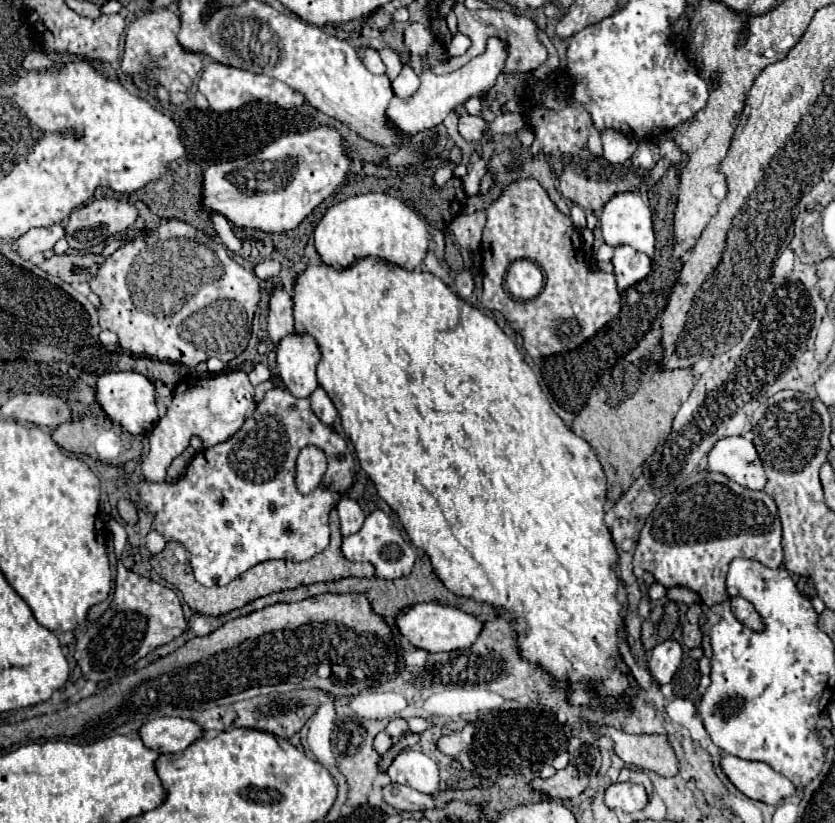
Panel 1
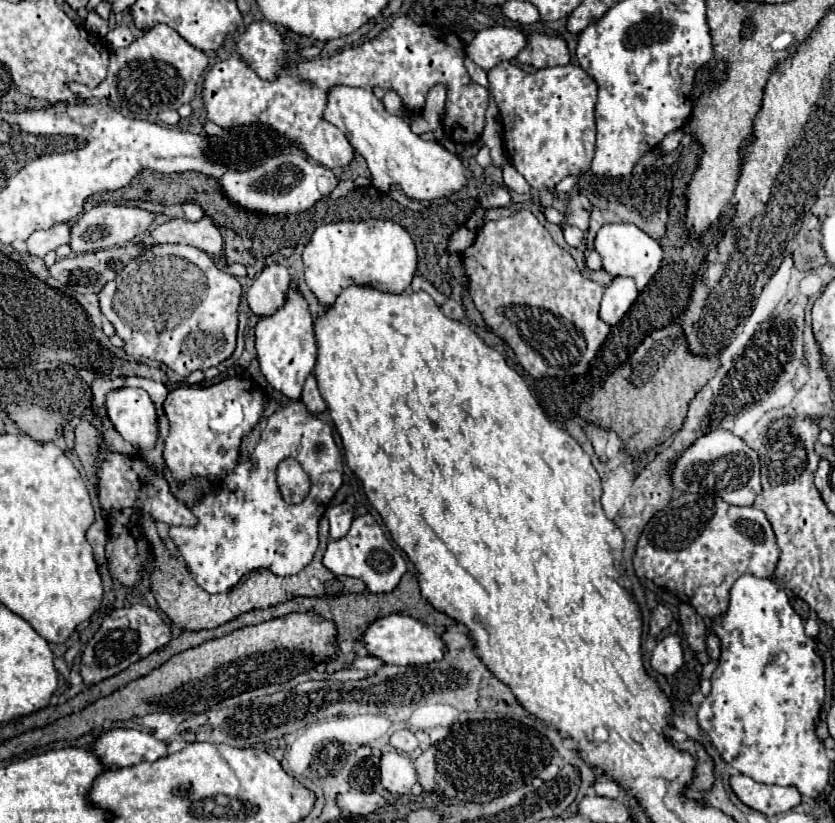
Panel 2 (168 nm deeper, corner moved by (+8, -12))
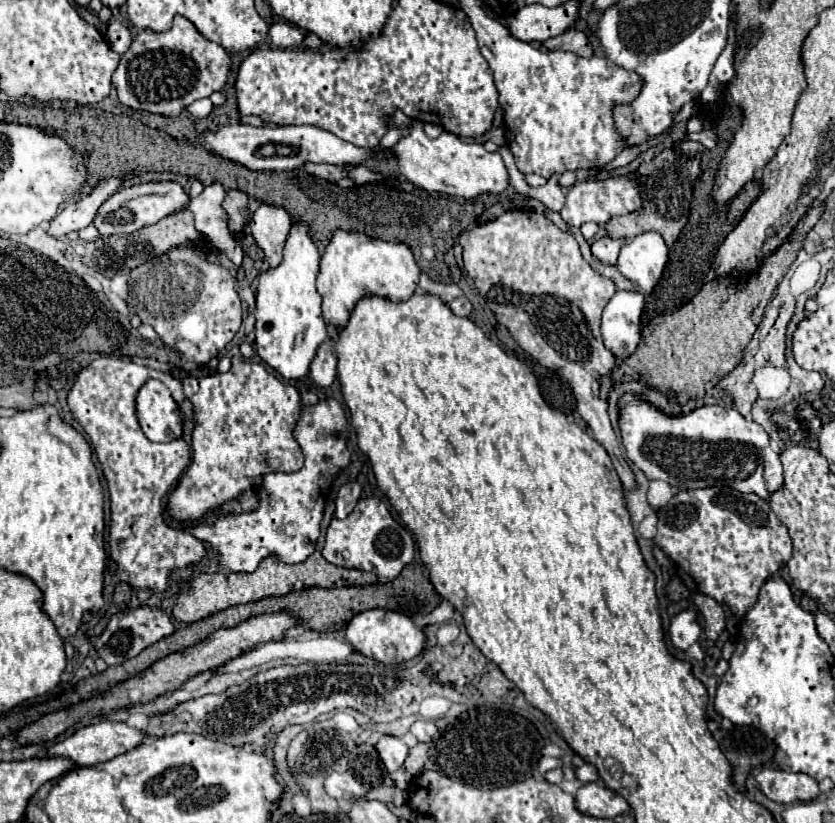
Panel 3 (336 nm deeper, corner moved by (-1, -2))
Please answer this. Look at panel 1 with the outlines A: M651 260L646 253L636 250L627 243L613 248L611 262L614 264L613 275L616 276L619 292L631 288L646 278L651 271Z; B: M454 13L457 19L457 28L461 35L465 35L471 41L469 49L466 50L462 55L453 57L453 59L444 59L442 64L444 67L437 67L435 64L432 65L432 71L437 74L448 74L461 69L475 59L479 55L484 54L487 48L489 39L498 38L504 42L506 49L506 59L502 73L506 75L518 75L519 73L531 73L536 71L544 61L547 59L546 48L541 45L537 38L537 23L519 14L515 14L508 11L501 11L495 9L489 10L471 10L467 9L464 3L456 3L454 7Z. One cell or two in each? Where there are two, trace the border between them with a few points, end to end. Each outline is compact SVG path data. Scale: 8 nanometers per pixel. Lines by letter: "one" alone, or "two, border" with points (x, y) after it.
A: one
B: one

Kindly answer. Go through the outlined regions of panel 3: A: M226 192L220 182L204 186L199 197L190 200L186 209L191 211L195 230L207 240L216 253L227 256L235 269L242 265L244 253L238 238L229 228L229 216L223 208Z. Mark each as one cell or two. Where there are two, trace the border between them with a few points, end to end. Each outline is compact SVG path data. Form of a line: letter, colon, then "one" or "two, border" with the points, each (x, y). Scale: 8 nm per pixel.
A: one

